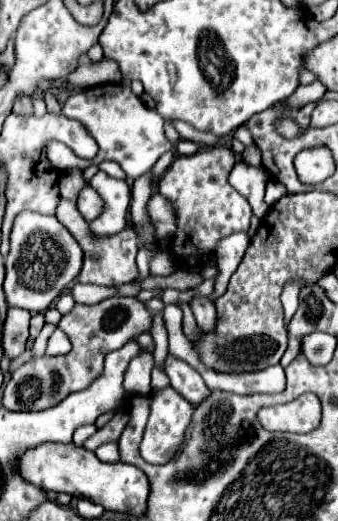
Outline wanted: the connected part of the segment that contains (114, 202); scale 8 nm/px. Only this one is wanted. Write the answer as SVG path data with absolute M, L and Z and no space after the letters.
M106 172L94 174L90 186L102 196L104 210L90 222L90 228L98 236L112 236L126 228L126 212L130 206L130 188L124 180L110 178Z

